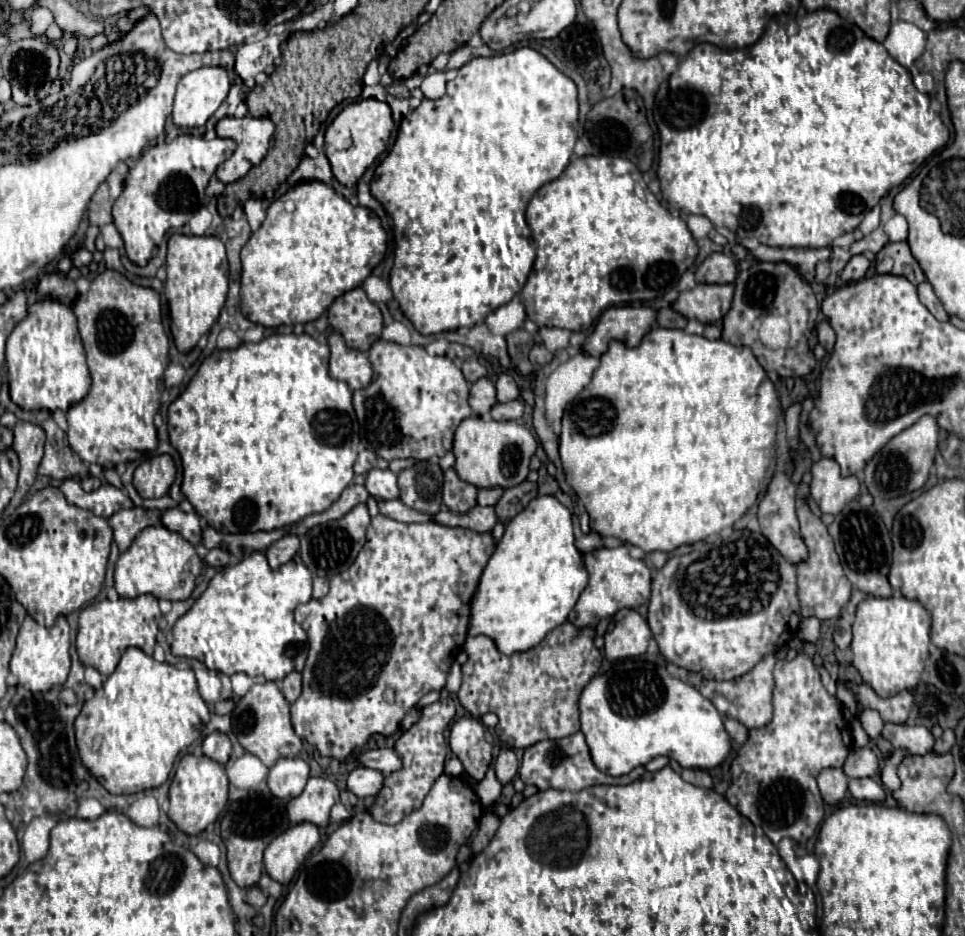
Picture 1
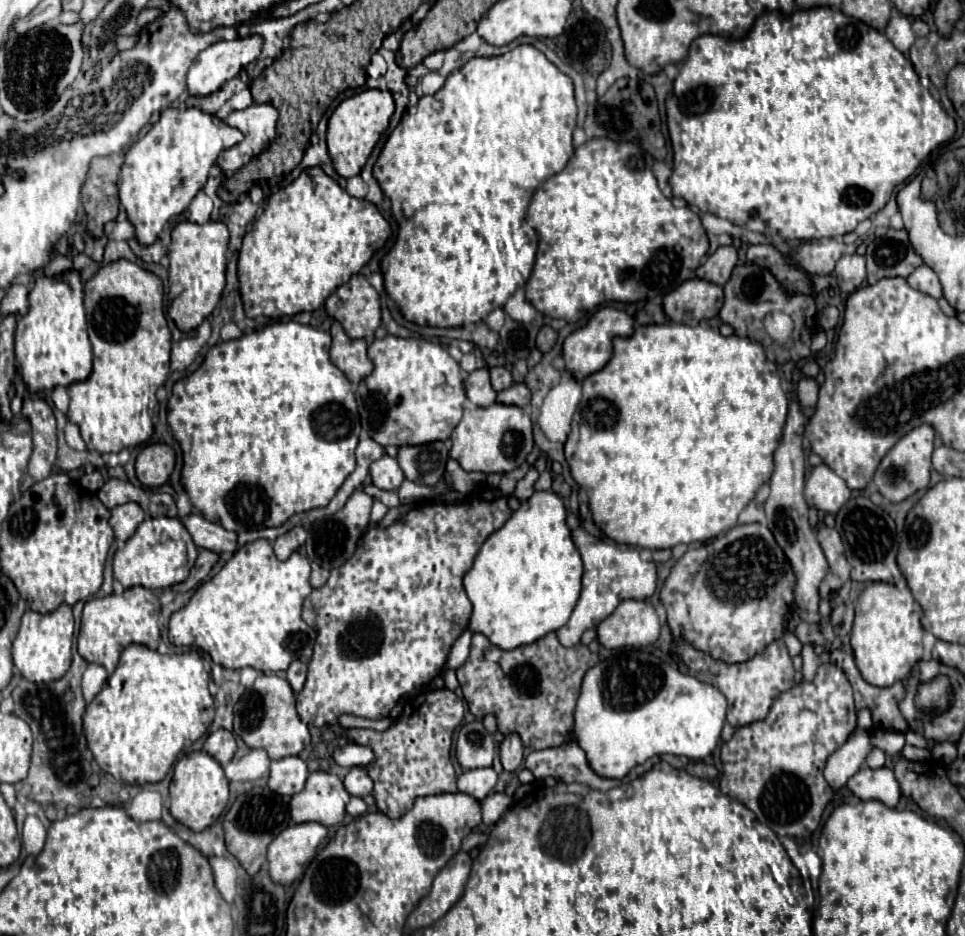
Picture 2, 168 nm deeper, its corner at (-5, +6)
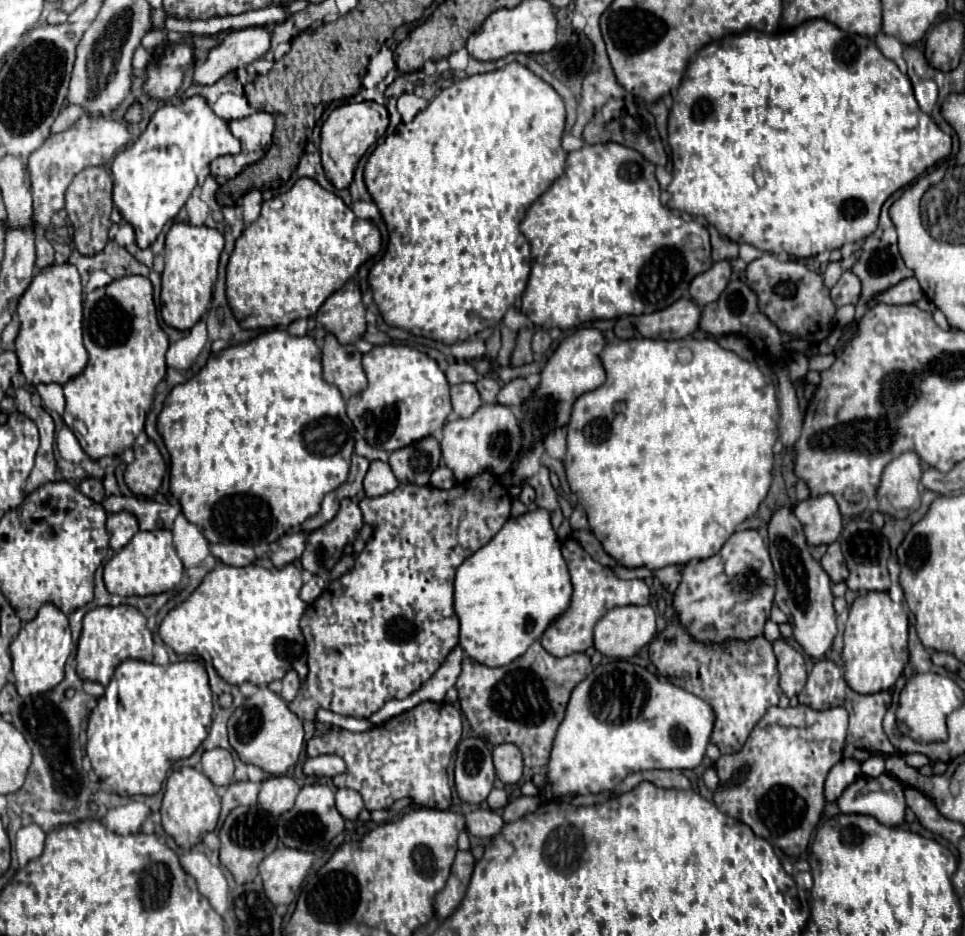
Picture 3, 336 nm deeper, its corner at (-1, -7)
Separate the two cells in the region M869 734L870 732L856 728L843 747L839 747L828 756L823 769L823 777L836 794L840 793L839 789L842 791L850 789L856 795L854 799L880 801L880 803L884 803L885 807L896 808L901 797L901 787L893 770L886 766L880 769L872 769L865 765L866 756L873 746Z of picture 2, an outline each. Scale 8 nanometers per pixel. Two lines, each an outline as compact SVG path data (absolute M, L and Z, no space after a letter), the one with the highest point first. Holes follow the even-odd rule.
M856 728L843 747L839 747L828 756L823 777L836 794L840 793L839 789L844 791L850 777L859 771L862 764L865 764L866 756L873 746L869 734L870 732Z
M862 764L859 771L847 781L845 789L850 789L856 795L854 799L880 801L885 807L891 808L897 807L901 797L898 780L893 770L886 766L872 769Z

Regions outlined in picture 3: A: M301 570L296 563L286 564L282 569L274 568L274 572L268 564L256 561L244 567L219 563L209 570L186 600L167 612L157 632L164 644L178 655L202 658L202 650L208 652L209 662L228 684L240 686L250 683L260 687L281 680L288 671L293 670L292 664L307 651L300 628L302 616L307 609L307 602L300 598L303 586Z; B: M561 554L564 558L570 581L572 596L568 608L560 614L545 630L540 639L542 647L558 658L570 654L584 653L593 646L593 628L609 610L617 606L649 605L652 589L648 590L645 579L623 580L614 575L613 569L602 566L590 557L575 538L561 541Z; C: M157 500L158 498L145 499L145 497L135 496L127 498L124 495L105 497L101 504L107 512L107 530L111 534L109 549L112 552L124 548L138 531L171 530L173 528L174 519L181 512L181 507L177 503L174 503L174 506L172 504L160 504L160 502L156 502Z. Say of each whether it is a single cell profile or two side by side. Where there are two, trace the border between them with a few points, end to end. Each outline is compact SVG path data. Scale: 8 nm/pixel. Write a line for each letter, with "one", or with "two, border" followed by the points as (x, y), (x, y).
A: one
B: one
C: two, border (107, 513), (123, 510), (129, 511), (136, 518), (139, 530)

